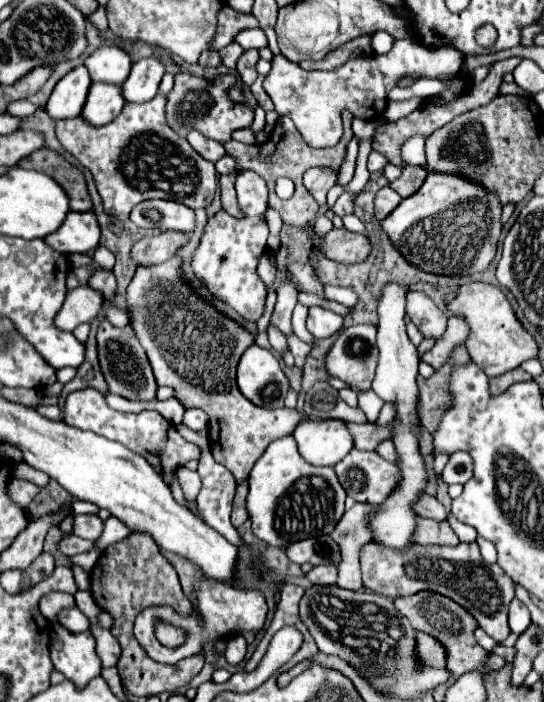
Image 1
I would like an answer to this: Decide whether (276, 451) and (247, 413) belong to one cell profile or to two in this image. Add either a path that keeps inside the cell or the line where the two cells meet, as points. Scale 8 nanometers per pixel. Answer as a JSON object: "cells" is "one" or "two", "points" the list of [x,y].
{"cells":"two","points":[[248,479],[253,466],[265,453],[267,446],[279,438],[292,435]]}

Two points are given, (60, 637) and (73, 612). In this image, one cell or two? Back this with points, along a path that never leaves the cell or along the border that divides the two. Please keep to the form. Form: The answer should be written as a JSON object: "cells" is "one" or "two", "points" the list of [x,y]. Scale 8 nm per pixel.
{"cells":"two","points":[[55,623],[67,628],[67,630],[70,630],[74,633],[81,633],[90,630]]}

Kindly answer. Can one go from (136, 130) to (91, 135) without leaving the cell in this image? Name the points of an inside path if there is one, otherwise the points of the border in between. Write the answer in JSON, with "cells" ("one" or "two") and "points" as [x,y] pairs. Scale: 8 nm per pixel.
{"cells":"one","points":[[114,131]]}

